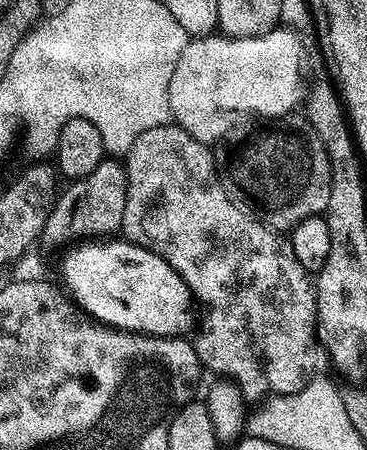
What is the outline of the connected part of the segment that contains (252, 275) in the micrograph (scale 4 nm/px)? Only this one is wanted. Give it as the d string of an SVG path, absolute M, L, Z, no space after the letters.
M174 122L162 124L153 130L145 130L145 134L141 134L141 138L137 138L137 142L133 142L133 146L127 151L125 171L127 173L127 193L125 194L122 235L131 243L141 246L145 250L157 254L165 262L169 262L169 266L173 266L173 270L177 270L180 278L187 283L192 297L198 303L200 300L201 303L211 307L207 312L207 318L204 322L202 319L201 325L198 327L199 337L194 337L193 340L200 365L206 371L208 368L209 371L216 372L214 374L216 377L235 381L236 386L243 392L243 399L248 402L259 402L272 394L293 394L305 387L320 371L319 352L321 356L321 345L317 339L313 280L301 266L301 262L297 262L297 254L293 254L290 239L281 238L280 233L268 228L262 219L256 218L250 211L247 213L239 209L242 207L232 199L227 189L223 187L222 180L219 179L217 161L212 149L206 144L197 142L184 128L180 128Z

